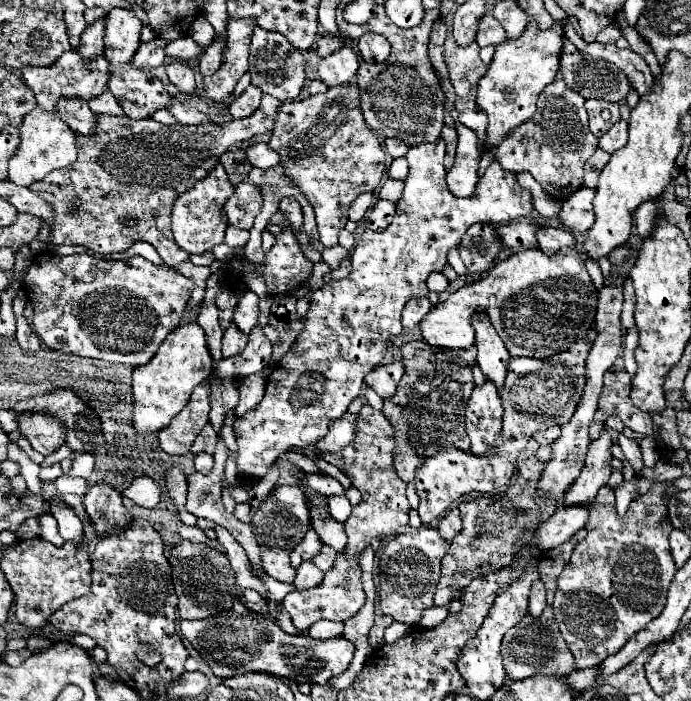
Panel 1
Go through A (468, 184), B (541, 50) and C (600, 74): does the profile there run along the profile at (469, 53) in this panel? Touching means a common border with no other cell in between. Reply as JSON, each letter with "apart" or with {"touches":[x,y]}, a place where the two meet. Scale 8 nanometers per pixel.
{"A":{"touches":[473,130]},"B":{"touches":[479,107]},"C":"apart"}

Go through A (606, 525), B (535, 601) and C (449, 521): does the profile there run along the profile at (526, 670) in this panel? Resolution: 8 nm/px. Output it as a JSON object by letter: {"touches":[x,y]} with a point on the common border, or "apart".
{"A":{"touches":[563,638]},"B":{"touches":[540,614]},"C":"apart"}

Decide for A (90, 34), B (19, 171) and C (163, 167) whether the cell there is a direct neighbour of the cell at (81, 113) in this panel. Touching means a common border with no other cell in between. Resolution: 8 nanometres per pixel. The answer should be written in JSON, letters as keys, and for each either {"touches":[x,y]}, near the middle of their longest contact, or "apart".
{"A":"apart","B":{"touches":[68,124]},"C":{"touches":[93,129]}}

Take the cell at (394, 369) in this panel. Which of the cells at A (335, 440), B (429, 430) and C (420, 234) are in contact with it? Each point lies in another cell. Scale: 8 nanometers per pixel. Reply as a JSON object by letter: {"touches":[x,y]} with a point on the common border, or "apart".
{"A":"apart","B":{"touches":[399,381]},"C":{"touches":[370,371]}}

